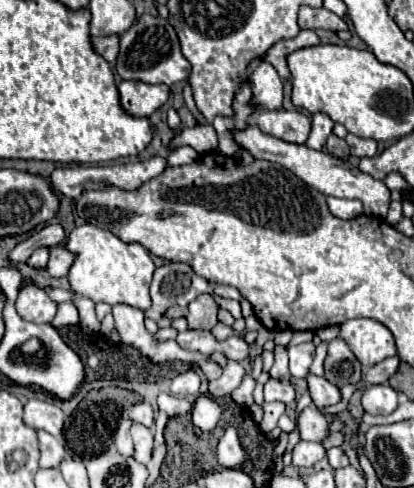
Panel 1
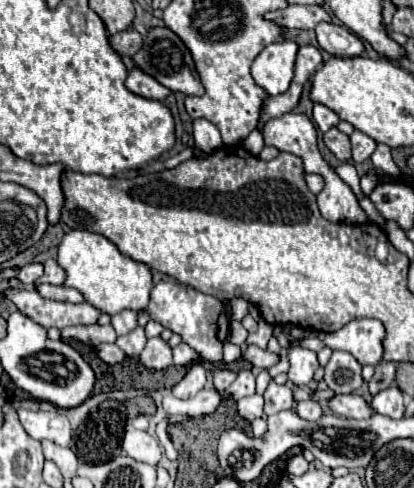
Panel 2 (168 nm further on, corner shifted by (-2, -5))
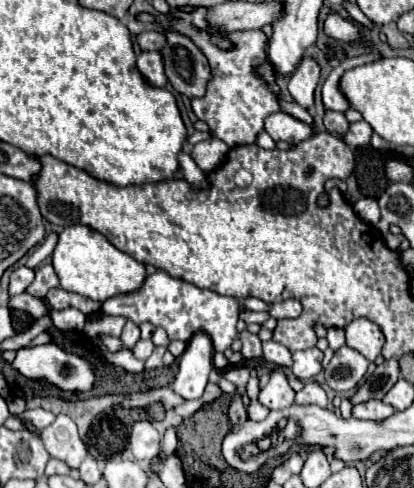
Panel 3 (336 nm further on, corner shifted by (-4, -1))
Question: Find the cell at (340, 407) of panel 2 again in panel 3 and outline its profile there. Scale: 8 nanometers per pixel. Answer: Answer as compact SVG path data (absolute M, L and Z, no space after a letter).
M368 400L368 402L352 406L352 416L362 418L362 420L384 420L392 412L394 412L394 408L384 404L382 400Z

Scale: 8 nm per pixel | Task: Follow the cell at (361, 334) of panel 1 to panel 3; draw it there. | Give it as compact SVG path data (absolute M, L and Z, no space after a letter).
M356 318L344 330L346 330L346 346L358 350L370 362L376 360L384 344L384 334L374 322L370 322L368 318Z

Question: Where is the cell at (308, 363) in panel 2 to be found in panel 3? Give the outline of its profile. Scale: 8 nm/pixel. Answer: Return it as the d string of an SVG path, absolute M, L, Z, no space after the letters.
M314 346L314 348L308 348L308 350L298 350L298 352L292 352L292 372L298 380L306 382L310 378L314 378L320 370L322 370L322 352Z

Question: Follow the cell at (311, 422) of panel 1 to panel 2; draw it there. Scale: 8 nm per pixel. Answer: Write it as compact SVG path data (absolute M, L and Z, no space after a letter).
M304 400L304 402L298 402L296 414L300 418L306 418L306 420L318 420L324 412L322 412L322 406L316 400Z

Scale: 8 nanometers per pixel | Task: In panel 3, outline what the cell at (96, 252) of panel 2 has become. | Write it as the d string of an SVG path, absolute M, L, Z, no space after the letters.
M74 224L60 232L58 244L52 254L54 270L60 278L60 288L68 292L82 294L90 300L104 302L116 294L136 292L146 278L146 266L136 262L132 256L120 252L104 234L84 226Z

